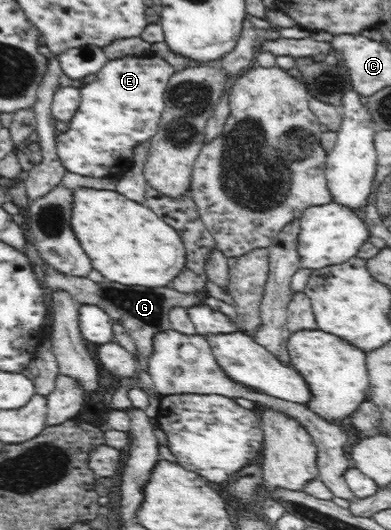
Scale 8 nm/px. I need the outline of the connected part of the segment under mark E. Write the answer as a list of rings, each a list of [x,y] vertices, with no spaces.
[[[139,55],[110,59],[98,71],[96,80],[79,88],[80,105],[68,129],[55,137],[61,164],[86,177],[119,177],[132,163],[136,145],[150,139],[164,113],[167,83],[174,66],[158,56]]]

